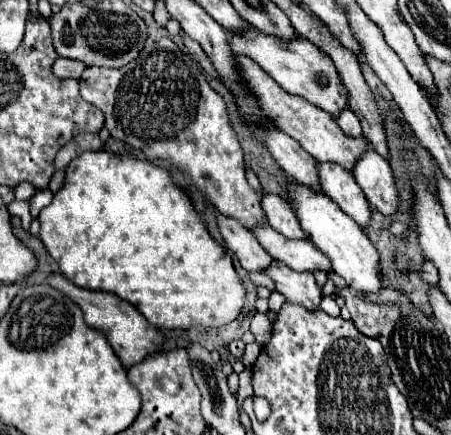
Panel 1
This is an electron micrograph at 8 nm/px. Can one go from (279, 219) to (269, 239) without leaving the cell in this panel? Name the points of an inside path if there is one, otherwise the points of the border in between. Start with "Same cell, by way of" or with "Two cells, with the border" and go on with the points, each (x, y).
Two cells, with the border (267, 220), (278, 233), (281, 233), (288, 239), (306, 238)

